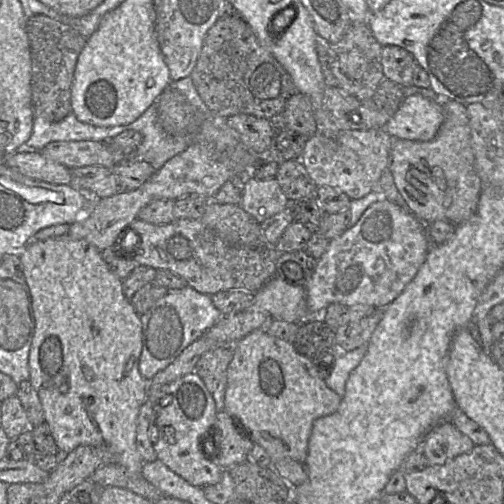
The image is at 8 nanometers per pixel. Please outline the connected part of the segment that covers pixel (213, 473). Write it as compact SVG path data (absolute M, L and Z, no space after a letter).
M192 372L167 384L162 392L160 388L159 401L154 407L157 441L153 448L158 460L195 487L203 488L218 483L224 471L213 460L215 445L212 445L210 434L213 433L215 418L213 397L196 373Z

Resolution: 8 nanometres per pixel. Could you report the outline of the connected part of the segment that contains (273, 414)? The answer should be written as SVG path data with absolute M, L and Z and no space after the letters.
M255 330L233 345L233 358L227 369L224 410L242 426L249 439L260 445L272 461L291 459L305 462L313 422L336 412L342 397L327 387L313 361L300 355L290 341L269 335L265 330Z

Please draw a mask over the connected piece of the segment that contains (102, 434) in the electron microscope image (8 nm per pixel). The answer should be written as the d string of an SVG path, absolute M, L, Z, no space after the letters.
M68 235L49 238L42 241L30 241L20 252L22 275L32 296L32 307L35 317L35 331L29 353L29 381L36 390L44 412L44 422L49 427L53 439L62 454L68 454L81 445L106 446L113 463L125 471L141 475L144 461L136 446L137 419L141 406L147 400L147 383L139 371L139 359L142 351L142 323L130 300L122 289L122 280L115 276L107 266L105 254L94 245L83 239L75 239Z

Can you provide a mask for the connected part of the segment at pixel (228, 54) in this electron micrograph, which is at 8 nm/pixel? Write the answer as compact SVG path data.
M236 12L218 19L207 31L190 78L208 111L225 118L248 114L270 119L281 113L288 99L298 92L291 76L259 43L249 25Z

